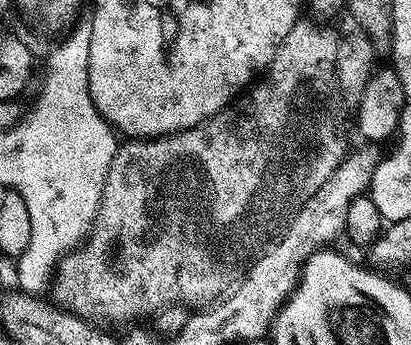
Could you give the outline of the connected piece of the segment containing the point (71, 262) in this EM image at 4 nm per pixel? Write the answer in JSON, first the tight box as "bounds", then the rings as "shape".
{"bounds":[51,20,346,324],"shape":[[[298,20],[294,28],[286,32],[286,40],[282,40],[274,60],[259,81],[202,124],[191,126],[189,130],[180,130],[177,134],[162,134],[147,140],[121,141],[110,164],[109,174],[102,188],[100,206],[86,241],[64,254],[51,275],[51,301],[61,310],[83,318],[89,324],[100,324],[96,322],[136,322],[139,318],[148,320],[167,306],[184,306],[189,311],[196,312],[201,308],[211,307],[231,294],[247,276],[248,269],[290,228],[294,216],[302,212],[302,204],[306,204],[306,200],[310,200],[310,196],[314,196],[314,192],[318,192],[318,188],[322,188],[322,184],[330,180],[334,168],[338,168],[346,153],[344,142],[340,139],[340,130],[336,127],[336,57],[340,38],[330,29],[332,28],[327,25],[319,25],[311,20]]]}

